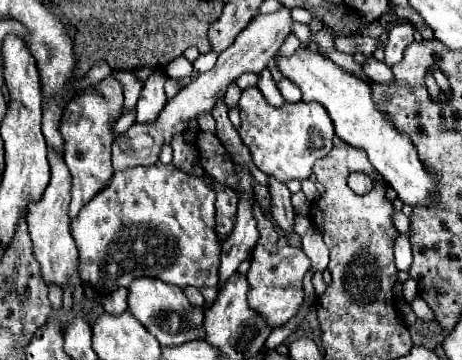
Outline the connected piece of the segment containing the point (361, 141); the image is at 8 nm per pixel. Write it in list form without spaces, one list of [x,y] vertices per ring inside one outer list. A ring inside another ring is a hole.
[[[308,47],[296,49],[296,53],[290,57],[276,57],[276,67],[286,79],[290,79],[300,87],[304,95],[302,101],[318,101],[322,107],[326,107],[334,123],[336,135],[348,145],[364,149],[374,169],[384,177],[384,181],[398,193],[398,197],[406,205],[434,207],[436,203],[440,203],[440,195],[436,191],[438,183],[436,175],[424,163],[420,163],[412,139],[396,131],[388,115],[376,111],[376,103],[372,103],[372,91],[366,81],[350,75],[348,71],[338,67],[332,59],[320,53],[312,53]]]

